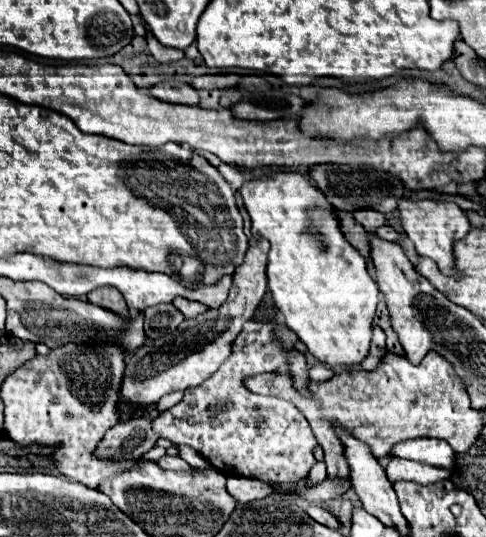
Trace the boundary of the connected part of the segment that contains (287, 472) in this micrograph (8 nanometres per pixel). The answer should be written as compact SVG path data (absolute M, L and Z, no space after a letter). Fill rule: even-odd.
M250 320L234 342L234 352L200 386L188 388L184 398L152 420L154 430L176 442L188 444L202 454L210 466L224 476L258 478L262 482L292 482L306 478L314 466L314 448L318 446L308 420L292 402L282 398L258 396L244 388L244 378L258 372L274 372L286 362L284 350L298 342L296 334L284 324Z

